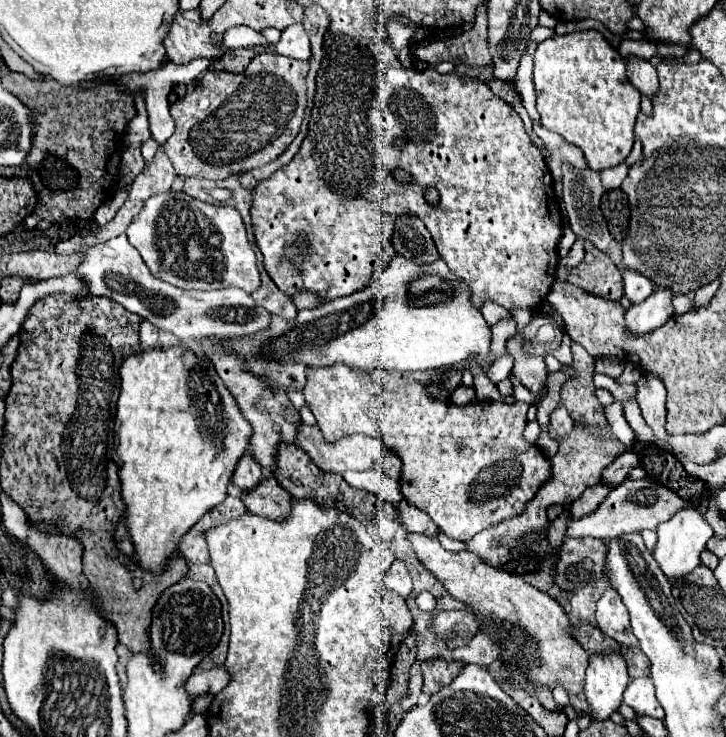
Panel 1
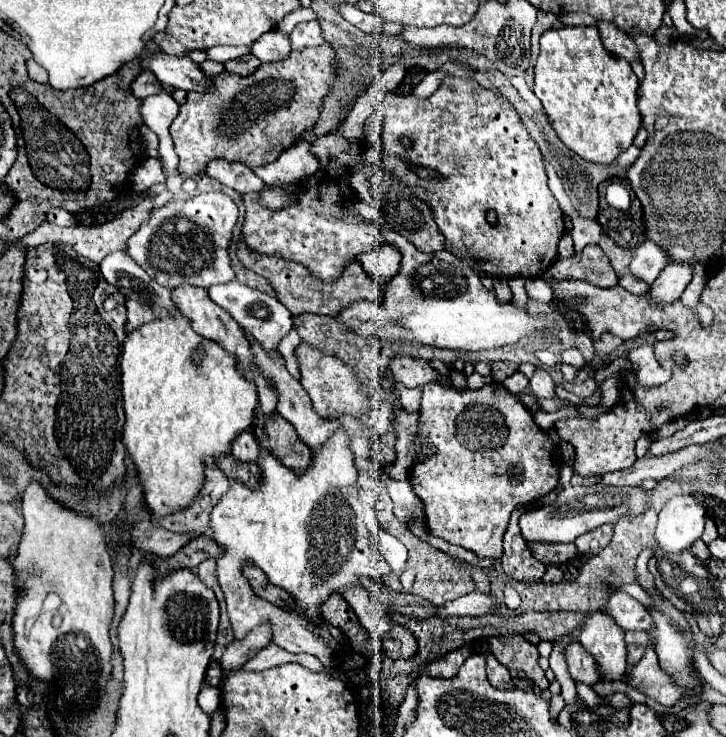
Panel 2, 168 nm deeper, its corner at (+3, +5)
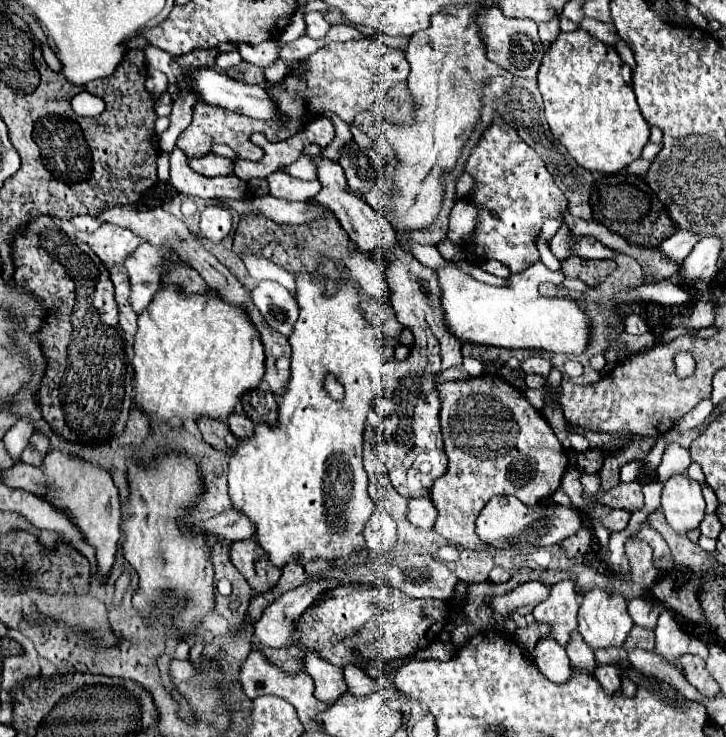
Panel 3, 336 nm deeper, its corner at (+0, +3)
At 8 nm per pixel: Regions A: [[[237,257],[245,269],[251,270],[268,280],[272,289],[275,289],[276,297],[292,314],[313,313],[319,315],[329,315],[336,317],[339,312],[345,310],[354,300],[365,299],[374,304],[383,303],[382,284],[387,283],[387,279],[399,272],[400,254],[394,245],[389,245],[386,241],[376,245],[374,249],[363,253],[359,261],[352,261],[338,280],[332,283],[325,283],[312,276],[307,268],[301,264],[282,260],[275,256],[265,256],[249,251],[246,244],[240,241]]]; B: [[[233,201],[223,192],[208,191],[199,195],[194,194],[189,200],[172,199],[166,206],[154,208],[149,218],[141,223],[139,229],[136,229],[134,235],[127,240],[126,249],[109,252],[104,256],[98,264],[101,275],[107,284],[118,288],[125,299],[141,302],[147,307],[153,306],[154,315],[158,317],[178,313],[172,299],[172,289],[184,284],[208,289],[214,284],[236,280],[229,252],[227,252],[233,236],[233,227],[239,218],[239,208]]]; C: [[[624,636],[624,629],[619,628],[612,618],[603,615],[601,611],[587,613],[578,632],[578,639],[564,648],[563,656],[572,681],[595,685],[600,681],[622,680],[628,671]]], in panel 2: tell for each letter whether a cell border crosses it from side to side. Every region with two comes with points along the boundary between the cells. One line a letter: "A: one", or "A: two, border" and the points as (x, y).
A: two, border (359, 260), (362, 267), (381, 284)
B: two, border (126, 249), (127, 254), (152, 278), (171, 289)
C: two, border (578, 639), (580, 645), (594, 660), (600, 680)

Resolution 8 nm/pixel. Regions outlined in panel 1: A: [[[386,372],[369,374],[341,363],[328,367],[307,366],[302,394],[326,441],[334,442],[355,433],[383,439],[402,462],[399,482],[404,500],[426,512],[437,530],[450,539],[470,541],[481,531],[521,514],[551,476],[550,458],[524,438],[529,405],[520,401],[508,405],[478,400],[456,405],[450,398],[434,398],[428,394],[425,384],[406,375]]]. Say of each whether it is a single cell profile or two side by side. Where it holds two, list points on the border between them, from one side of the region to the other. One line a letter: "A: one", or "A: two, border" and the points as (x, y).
A: one

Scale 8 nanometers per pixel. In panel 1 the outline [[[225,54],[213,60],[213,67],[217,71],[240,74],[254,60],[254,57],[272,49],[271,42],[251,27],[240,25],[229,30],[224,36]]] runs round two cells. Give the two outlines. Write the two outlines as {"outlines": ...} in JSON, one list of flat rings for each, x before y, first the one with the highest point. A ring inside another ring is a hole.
{"outlines":[[[240,25,229,30,225,34,223,42,225,42,228,50,253,46,263,46,263,48,272,49,271,42,268,42,266,37,245,25]],[[253,46,248,48,236,48,226,50,225,54,217,60,213,60,213,67,217,71,240,74,254,60,254,57,264,53,267,48]]]}

